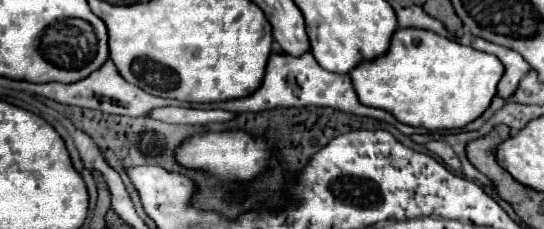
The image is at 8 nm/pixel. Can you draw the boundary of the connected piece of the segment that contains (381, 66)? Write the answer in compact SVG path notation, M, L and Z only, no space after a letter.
M397 29L391 35L391 43L385 55L375 57L367 63L359 63L359 67L353 67L349 71L355 93L359 95L359 101L363 105L385 109L391 115L395 115L397 121L413 127L423 127L429 131L461 129L473 119L477 119L495 97L495 89L501 75L503 65L499 63L499 59L495 59L495 55L475 51L473 47L465 47L457 41L451 41L447 37L423 29Z

